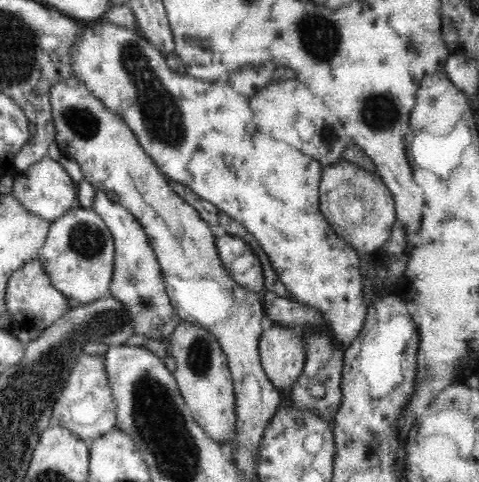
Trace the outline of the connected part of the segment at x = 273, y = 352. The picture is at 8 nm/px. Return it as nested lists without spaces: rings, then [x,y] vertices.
[[[263,324],[259,355],[268,380],[278,389],[291,387],[306,364],[305,342],[297,329]]]

